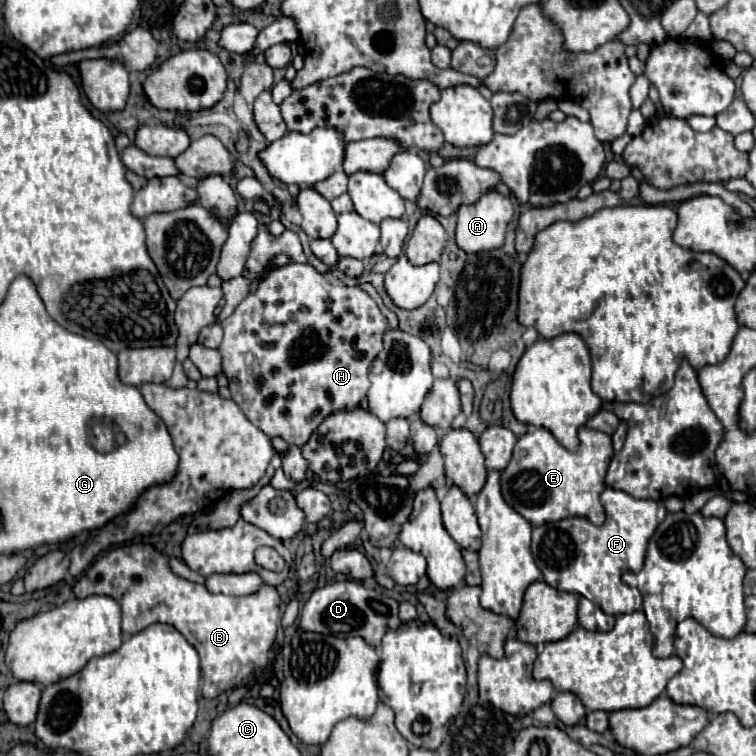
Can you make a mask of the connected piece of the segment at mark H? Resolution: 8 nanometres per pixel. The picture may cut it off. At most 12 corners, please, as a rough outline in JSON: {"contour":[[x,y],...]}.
{"contour":[[295,262],[221,326],[231,398],[303,446],[359,406],[387,318]]}

